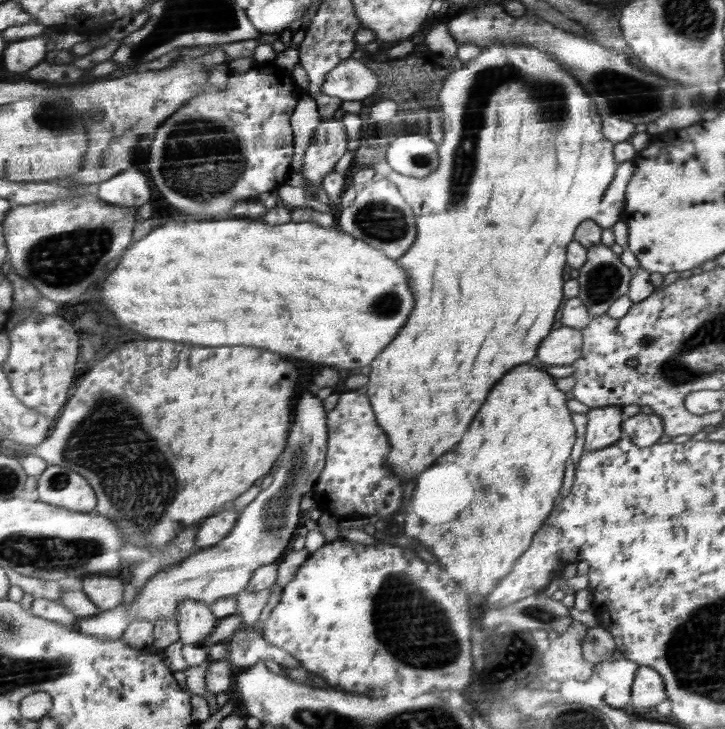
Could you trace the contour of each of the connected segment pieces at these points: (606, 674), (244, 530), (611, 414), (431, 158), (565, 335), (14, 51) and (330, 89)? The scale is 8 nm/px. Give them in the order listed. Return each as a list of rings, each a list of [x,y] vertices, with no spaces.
[[[624,658],[600,663],[598,676],[608,685],[604,694],[604,700],[608,706],[624,708],[624,704],[630,702],[633,682],[638,669],[637,662]]]
[[[304,392],[298,400],[298,408],[296,408],[296,428],[292,428],[292,440],[288,440],[288,452],[284,452],[284,460],[280,460],[280,464],[276,466],[273,482],[260,492],[246,508],[244,508],[244,518],[240,514],[240,524],[236,526],[236,530],[231,532],[222,543],[218,543],[215,547],[207,549],[195,550],[187,559],[182,560],[177,565],[171,567],[163,566],[159,573],[156,573],[143,586],[141,593],[135,598],[135,601],[129,605],[124,603],[122,606],[114,610],[102,611],[92,618],[80,620],[77,627],[85,633],[108,640],[122,639],[126,631],[136,619],[148,619],[154,623],[162,621],[177,621],[179,616],[179,606],[185,600],[194,599],[204,601],[211,607],[220,599],[228,598],[240,594],[248,583],[251,582],[252,575],[260,567],[267,564],[278,562],[278,558],[284,554],[284,550],[288,548],[288,542],[298,526],[300,520],[300,500],[302,494],[306,494],[308,490],[313,490],[316,478],[320,477],[322,469],[325,467],[324,456],[327,453],[328,426],[326,410],[322,408],[322,400],[312,396],[310,392]]]
[[[608,406],[590,409],[585,430],[585,451],[594,452],[610,447],[622,438],[623,408]]]
[[[407,132],[390,142],[385,160],[392,171],[424,178],[439,167],[438,154],[438,146],[426,132]]]
[[[562,325],[542,342],[535,361],[544,365],[571,365],[582,351],[581,329]]]
[[[40,36],[40,38],[24,39],[9,44],[10,48],[6,50],[6,56],[1,62],[6,62],[5,70],[24,74],[29,72],[34,66],[38,66],[40,62],[44,62],[46,54],[48,54],[48,36]]]
[[[348,57],[327,75],[322,92],[326,96],[337,96],[342,101],[364,100],[374,94],[378,82],[379,78],[360,59]]]

